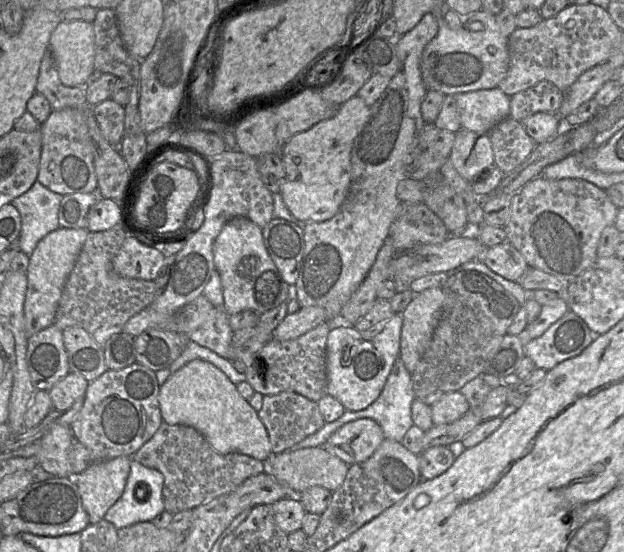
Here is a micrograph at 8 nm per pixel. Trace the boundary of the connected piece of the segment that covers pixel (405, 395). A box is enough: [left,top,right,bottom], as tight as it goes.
[288,356,415,451]

